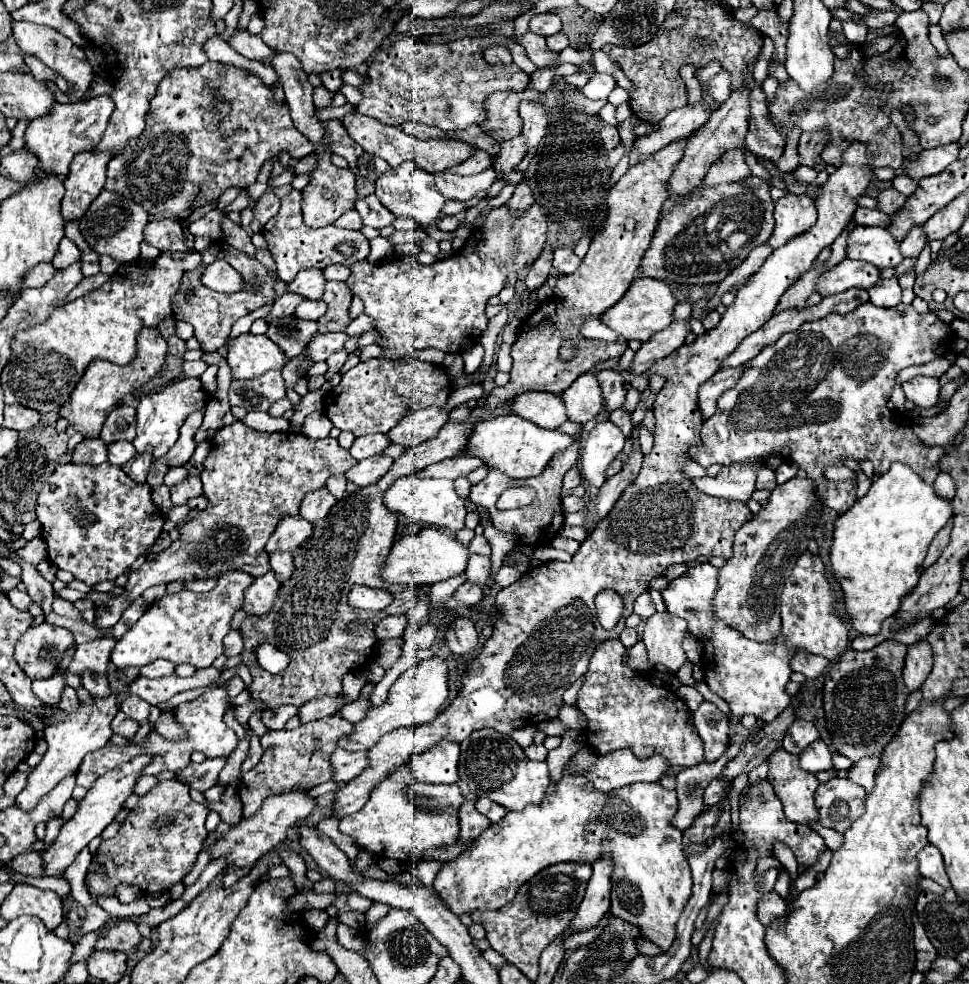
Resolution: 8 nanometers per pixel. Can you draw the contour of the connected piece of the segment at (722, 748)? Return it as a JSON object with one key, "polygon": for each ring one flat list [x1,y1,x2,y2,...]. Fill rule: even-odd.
{"polygon":[[703,701,693,713,695,727,705,745,705,761,717,761,729,747,729,719,713,703]]}

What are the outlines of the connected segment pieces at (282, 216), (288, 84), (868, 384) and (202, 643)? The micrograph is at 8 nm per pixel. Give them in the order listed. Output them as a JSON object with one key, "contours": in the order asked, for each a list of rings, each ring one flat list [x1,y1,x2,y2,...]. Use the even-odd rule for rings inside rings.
{"contours":[[[293,189,287,197,281,199,281,209,263,227,263,237,269,245,269,253,273,255,275,263,277,263,277,275,285,283,295,279,295,275,303,269,313,269,313,267,323,269,331,263,351,265,355,261,367,259,367,255,369,255,369,241,367,241,367,237,363,237,361,231,347,231,347,229,339,229,335,225,327,225,323,229,311,229,311,227,303,225,303,219,301,219,301,191,297,191,297,189],[341,243,353,243,353,247,355,247,353,255,343,255,339,251]],[[275,49,271,63,283,85,285,103,289,105,295,127,315,145,317,151,327,151,327,147,321,145,323,125,315,119,313,85,307,81,307,73,301,69,297,57,293,53,283,53]],[[871,303,861,305,847,315,827,315,819,321,807,321,799,329,785,333,777,343,767,345,763,353,747,361,747,369,739,377,733,389,727,389,719,397,717,413,703,421,701,445,689,447,689,457,701,467,713,463,729,465,743,461,759,461,769,453,777,453,783,459,797,463,809,473,815,483,815,495,825,501,827,507,845,513,855,497,851,489,835,489,835,483,823,477,827,465,841,465,841,457,853,457,855,461,869,459,877,473,887,473,889,465,899,461,909,465,923,481,933,483,939,475,939,459,945,455,945,447,925,447,917,441,911,421,887,409,891,389,895,387,901,369,911,365,925,365,937,357,945,357,951,351,953,329,937,319,935,313,919,315,911,305,899,303,893,309,879,309]],[[223,573,217,585,207,593,179,591,155,601,137,623,133,623,111,651,111,663,123,667,143,667,155,659,167,659,175,665,189,663,195,669,209,667,223,653,223,637,229,633,229,621,243,603,243,589,251,585,249,573]]]}

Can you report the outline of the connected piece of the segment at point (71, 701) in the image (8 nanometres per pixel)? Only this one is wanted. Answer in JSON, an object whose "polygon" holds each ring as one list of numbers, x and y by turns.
{"polygon":[[65,687,65,689,63,689,63,697,61,697,61,701,59,701,59,707,61,707,65,713,73,713,73,711,77,709,77,703,79,703,79,699,77,699,75,689,73,689,73,687]]}

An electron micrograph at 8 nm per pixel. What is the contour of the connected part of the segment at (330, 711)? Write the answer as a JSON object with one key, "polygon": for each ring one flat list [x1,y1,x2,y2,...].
{"polygon":[[341,695,339,697,317,697,315,701,307,701,305,705,301,705,297,717,299,717,301,725,305,725,305,723,311,723,311,721,321,719,321,717,335,715,341,705,345,705]]}

